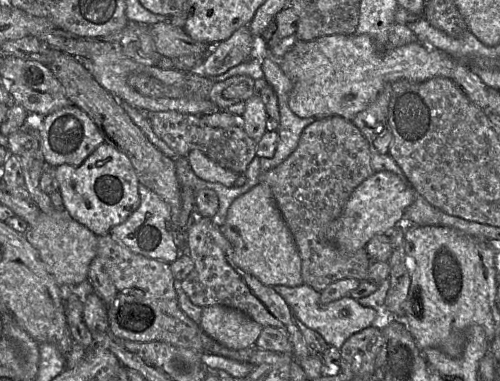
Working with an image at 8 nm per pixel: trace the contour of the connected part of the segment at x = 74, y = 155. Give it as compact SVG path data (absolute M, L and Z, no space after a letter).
M74 105L63 107L44 116L39 135L45 162L52 167L61 164L78 167L99 145L104 143L104 137L93 120Z

